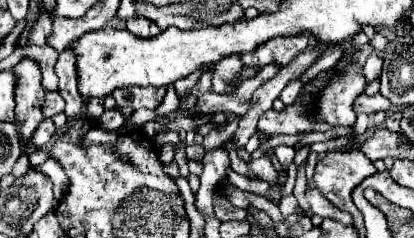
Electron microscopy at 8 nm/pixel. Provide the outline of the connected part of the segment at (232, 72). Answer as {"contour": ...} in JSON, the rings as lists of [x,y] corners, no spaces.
{"contour":[[[231,55],[231,57],[225,57],[223,61],[217,61],[217,65],[213,65],[213,79],[211,79],[213,91],[219,95],[233,93],[235,87],[231,85],[231,81],[241,73],[241,69],[243,69],[243,63],[239,61],[237,55]]]}

